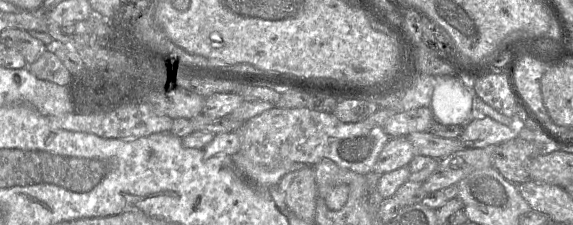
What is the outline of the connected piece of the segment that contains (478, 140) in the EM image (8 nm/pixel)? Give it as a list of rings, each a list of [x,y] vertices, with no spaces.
[[[485,117],[474,119],[463,127],[458,138],[464,148],[484,148],[490,145],[500,145],[506,141],[517,138],[518,134],[509,126]]]

